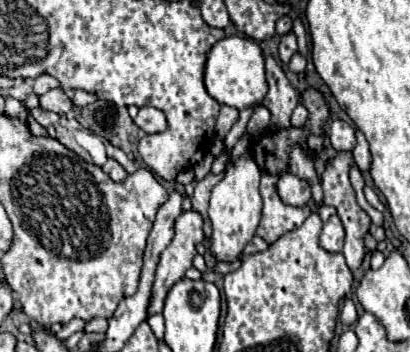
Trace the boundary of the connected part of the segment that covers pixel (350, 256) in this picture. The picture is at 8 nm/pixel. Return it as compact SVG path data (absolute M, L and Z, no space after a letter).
M339 152L333 160L329 160L325 164L325 174L323 174L323 194L325 194L325 204L329 206L335 206L337 208L337 214L345 226L345 246L343 246L343 256L347 260L347 266L351 270L357 270L363 262L363 256L365 256L365 234L369 232L369 226L371 226L371 218L367 216L367 212L357 204L355 200L355 192L351 188L351 182L349 182L349 166L353 164L353 156L351 152Z

